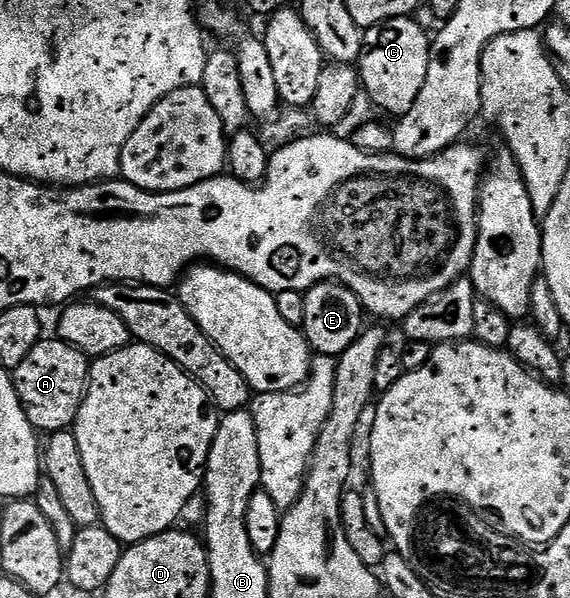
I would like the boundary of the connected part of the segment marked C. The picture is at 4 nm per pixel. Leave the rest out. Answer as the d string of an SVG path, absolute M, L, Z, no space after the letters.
M399 16L383 20L367 29L360 51L358 71L363 91L377 109L389 112L392 118L405 116L414 106L422 86L426 82L426 70L430 66L432 46L430 36L412 16Z

